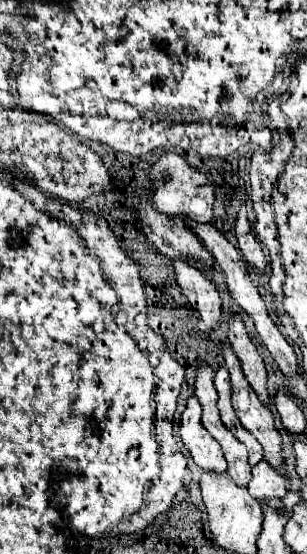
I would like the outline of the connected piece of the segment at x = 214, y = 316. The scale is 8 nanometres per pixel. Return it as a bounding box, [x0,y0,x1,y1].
[174,260,222,330]

